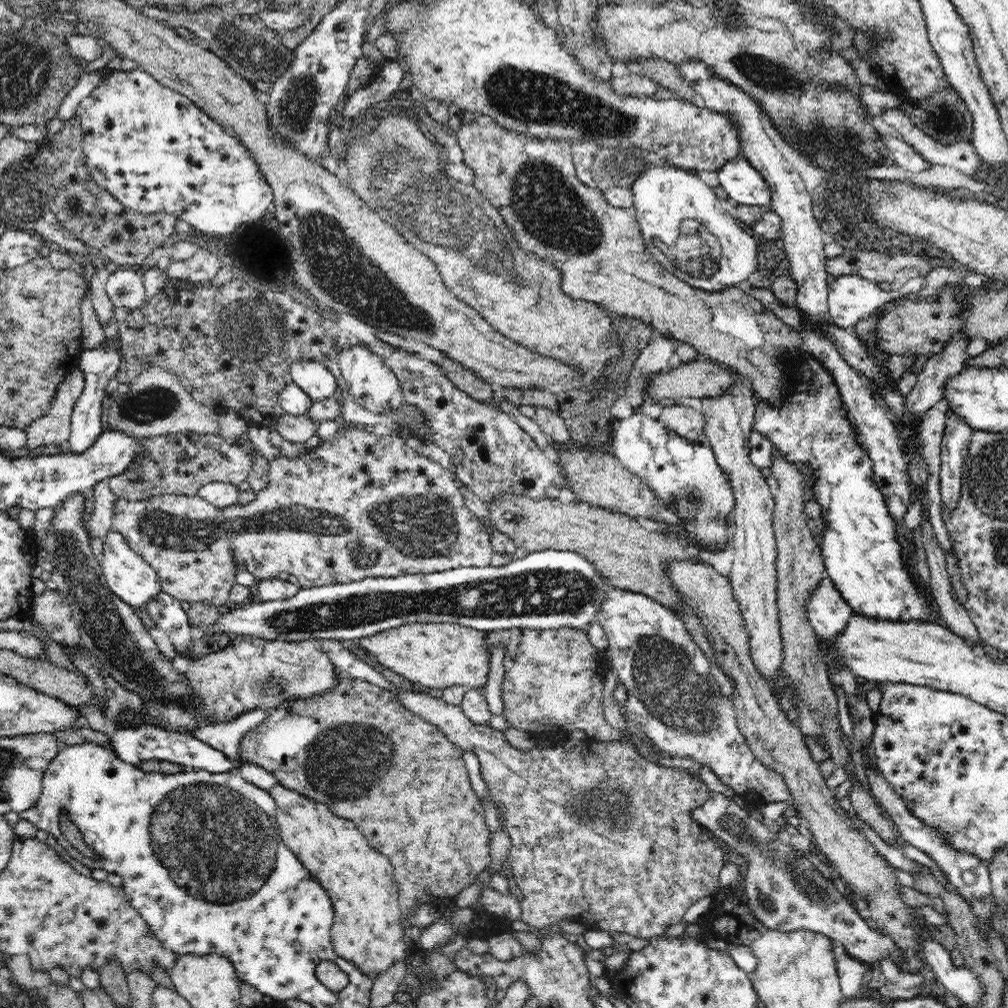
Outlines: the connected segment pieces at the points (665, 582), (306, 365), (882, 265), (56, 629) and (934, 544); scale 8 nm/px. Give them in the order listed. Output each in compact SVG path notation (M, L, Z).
M498 494L489 500L488 509L492 528L512 538L518 548L526 548L529 553L541 550L578 553L592 563L611 587L648 595L671 611L684 607L692 613L664 572L668 562L698 559L690 555L678 537L672 539L666 532L648 532L631 517L622 517L586 502L564 504L547 496L536 499L524 494Z
M300 360L288 370L293 382L314 401L324 401L335 396L337 380L322 362Z
M846 250L840 256L827 257L825 269L827 274L835 278L846 274L857 274L872 282L889 282L894 280L894 274L906 268L917 268L920 276L927 275L932 269L930 263L922 260L920 256L902 254L898 252L894 256L880 255L875 251L849 251Z
M49 586L33 598L32 620L41 624L54 642L74 646L79 644L80 633L74 622L71 607L60 590Z
M924 518L919 528L921 528L922 542L931 574L930 598L935 605L938 620L945 620L946 626L956 635L961 636L968 645L980 646L976 625L972 622L968 611L964 610L963 604L960 604L954 595L954 588L946 571L946 561L944 561L946 556L936 539L929 519Z

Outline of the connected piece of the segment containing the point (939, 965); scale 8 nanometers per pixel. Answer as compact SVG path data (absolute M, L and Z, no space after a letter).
M930 933L926 934L922 948L923 958L931 966L938 983L962 1000L963 1004L978 1006L984 994L980 977L970 971L966 964L961 967L953 965L951 954L936 942Z

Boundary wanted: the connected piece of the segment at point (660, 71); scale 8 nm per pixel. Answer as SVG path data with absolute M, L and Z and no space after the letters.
M646 60L646 62L632 62L628 68L634 74L645 75L648 79L656 82L658 86L663 86L673 93L672 96L682 98L682 100L692 100L694 89L680 76L680 72L666 60Z

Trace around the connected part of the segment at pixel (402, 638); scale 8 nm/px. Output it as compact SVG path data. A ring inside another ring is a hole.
M415 622L358 639L358 646L376 656L382 667L427 690L444 690L449 686L481 690L486 684L490 668L491 651L487 649L486 633L460 624Z

